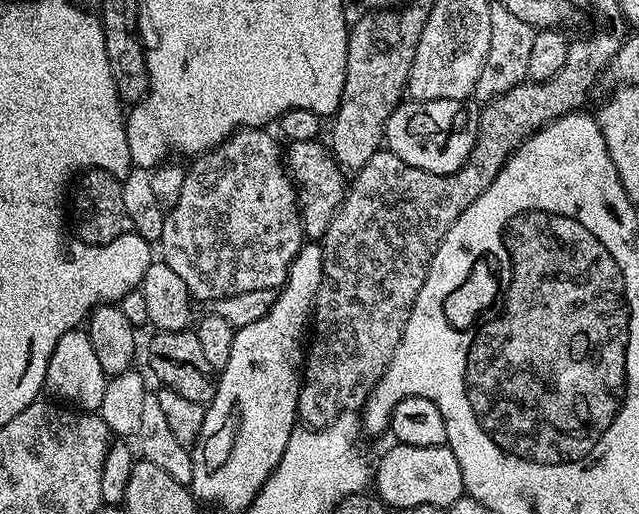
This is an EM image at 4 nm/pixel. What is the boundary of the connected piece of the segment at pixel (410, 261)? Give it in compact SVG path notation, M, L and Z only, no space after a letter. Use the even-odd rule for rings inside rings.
M599 31L596 35L591 35L588 39L570 40L571 48L569 49L569 57L565 57L565 65L553 77L549 77L540 83L528 81L517 85L513 89L509 89L509 93L501 93L501 97L496 99L488 99L482 104L481 110L478 112L479 128L477 129L477 141L473 147L473 153L469 155L465 161L465 165L461 169L457 169L448 175L438 175L437 173L429 173L425 169L417 169L413 165L405 165L405 161L401 161L401 157L397 157L392 151L381 149L373 157L369 157L369 161L365 161L365 165L360 171L354 172L352 181L346 188L343 201L339 208L335 211L335 216L331 218L331 222L327 224L327 231L323 234L321 246L323 249L323 276L321 277L321 285L317 289L317 297L315 298L315 310L313 312L313 330L309 335L309 346L305 351L305 366L301 372L301 386L299 389L299 414L298 418L303 419L308 428L318 429L327 427L337 417L348 413L355 413L362 408L363 404L371 396L371 390L381 382L383 375L387 371L387 366L393 361L393 353L397 353L397 345L401 345L401 337L405 325L409 321L409 313L413 309L413 305L417 301L417 293L421 293L421 289L425 285L425 277L431 268L433 257L437 253L437 249L441 245L441 241L449 233L449 229L457 221L457 217L461 217L461 213L465 213L465 209L469 209L469 205L473 201L477 201L477 197L481 197L481 193L485 193L485 189L489 189L489 185L493 185L493 181L497 177L497 173L501 173L501 169L507 163L507 158L525 142L530 135L536 135L539 130L545 125L549 125L553 120L559 119L563 115L570 115L578 112L579 107L587 99L587 94L595 87L595 82L599 79L599 74L602 76L606 72L611 59L619 52L621 35L615 31Z

